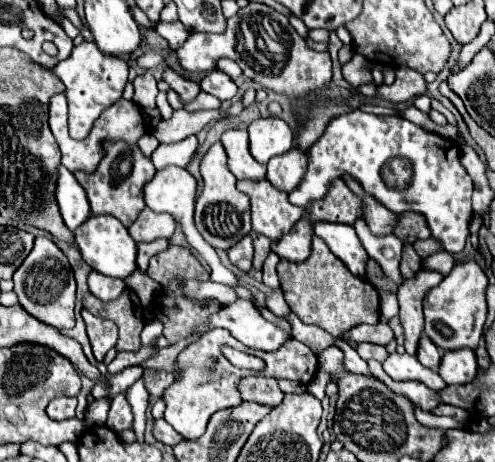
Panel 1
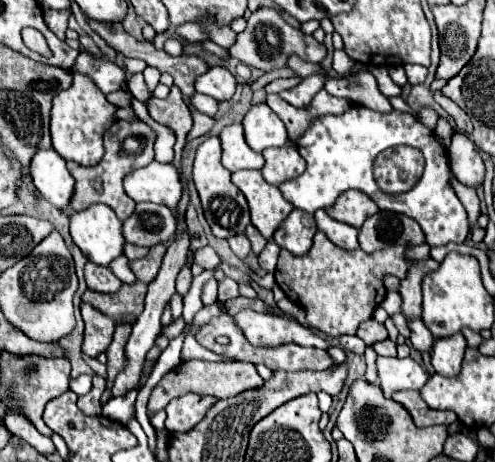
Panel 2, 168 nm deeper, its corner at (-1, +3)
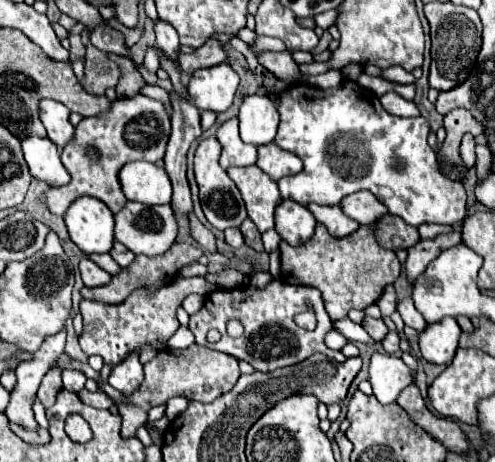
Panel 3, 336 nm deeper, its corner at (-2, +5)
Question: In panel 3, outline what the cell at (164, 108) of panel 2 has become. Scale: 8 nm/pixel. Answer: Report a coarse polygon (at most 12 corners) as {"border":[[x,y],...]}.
{"border":[[146,84],[140,88],[144,96],[156,98],[170,108],[168,90]]}

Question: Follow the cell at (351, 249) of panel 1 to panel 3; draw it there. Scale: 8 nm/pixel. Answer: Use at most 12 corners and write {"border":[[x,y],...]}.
{"border":[[308,204],[314,218],[332,236],[348,236],[358,222],[348,218],[340,204]]}

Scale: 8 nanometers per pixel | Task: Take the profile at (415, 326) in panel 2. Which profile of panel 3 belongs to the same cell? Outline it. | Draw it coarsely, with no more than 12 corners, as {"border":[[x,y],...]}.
{"border":[[412,298],[398,300],[398,314],[406,326],[424,330],[426,320]]}

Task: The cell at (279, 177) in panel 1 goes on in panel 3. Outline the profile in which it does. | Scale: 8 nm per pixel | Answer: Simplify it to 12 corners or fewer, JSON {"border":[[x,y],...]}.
{"border":[[274,142],[258,146],[256,162],[272,180],[302,170],[302,160]]}

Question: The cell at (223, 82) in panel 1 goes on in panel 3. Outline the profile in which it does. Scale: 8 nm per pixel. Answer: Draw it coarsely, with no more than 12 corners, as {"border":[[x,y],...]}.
{"border":[[226,62],[194,70],[186,86],[198,110],[230,108],[238,74]]}

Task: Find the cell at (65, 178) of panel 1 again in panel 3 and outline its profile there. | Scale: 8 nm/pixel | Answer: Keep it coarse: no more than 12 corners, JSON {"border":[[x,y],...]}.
{"border":[[24,138],[34,178],[64,186],[70,174],[48,138]]}

